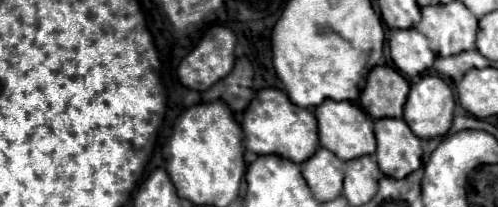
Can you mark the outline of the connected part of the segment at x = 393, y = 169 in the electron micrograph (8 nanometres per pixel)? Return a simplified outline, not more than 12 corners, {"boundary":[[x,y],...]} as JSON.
{"boundary":[[377,119],[377,163],[393,179],[421,167],[403,119]]}

